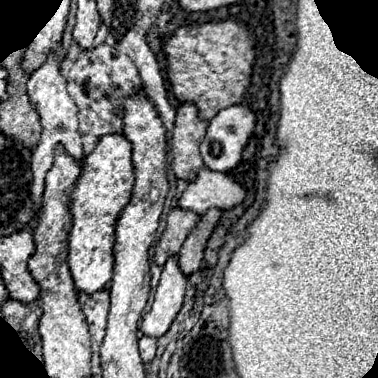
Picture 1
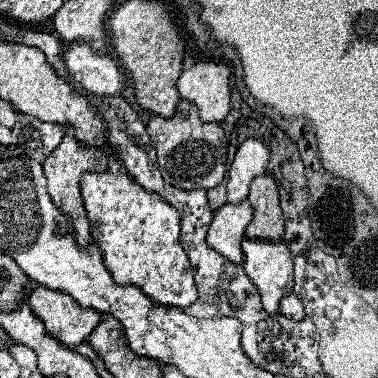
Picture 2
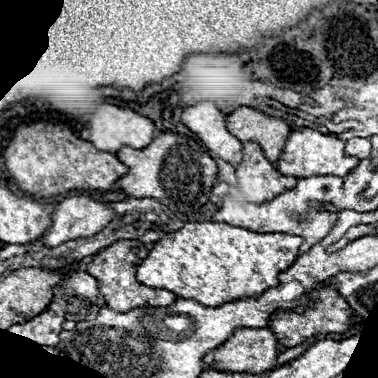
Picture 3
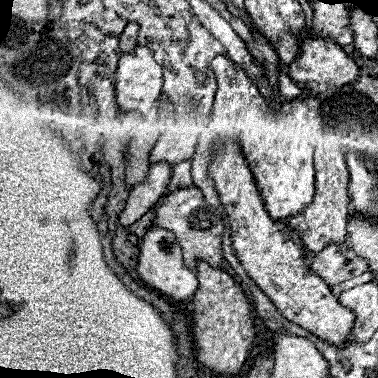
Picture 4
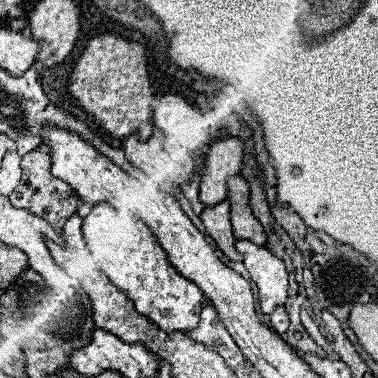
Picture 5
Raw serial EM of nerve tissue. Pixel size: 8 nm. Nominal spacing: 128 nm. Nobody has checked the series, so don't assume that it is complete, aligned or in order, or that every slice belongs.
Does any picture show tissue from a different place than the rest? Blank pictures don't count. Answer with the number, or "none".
none

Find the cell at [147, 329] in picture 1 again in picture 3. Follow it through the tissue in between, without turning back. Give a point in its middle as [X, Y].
[306, 150]

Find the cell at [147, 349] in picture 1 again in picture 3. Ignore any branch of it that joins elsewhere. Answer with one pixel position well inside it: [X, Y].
[361, 148]

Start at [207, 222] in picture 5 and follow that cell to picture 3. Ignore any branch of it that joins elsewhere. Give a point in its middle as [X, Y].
[258, 178]

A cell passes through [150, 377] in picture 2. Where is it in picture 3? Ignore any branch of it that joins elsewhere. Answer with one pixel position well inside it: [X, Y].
[328, 311]

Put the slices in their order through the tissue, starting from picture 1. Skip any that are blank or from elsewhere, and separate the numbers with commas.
1, 5, 4, 2, 3

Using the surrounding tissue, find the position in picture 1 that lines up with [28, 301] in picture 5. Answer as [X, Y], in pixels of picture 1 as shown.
[6, 138]

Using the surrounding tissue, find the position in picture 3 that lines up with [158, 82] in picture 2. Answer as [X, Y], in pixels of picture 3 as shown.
[93, 175]

